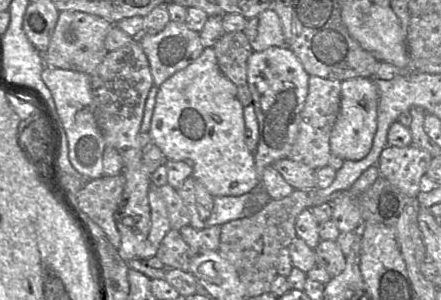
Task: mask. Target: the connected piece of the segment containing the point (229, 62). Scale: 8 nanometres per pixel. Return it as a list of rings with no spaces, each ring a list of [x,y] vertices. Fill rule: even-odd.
[[[243,31],[226,33],[213,46],[222,73],[236,86],[241,104],[252,104],[252,94],[247,80],[248,58],[253,53],[249,40]]]

